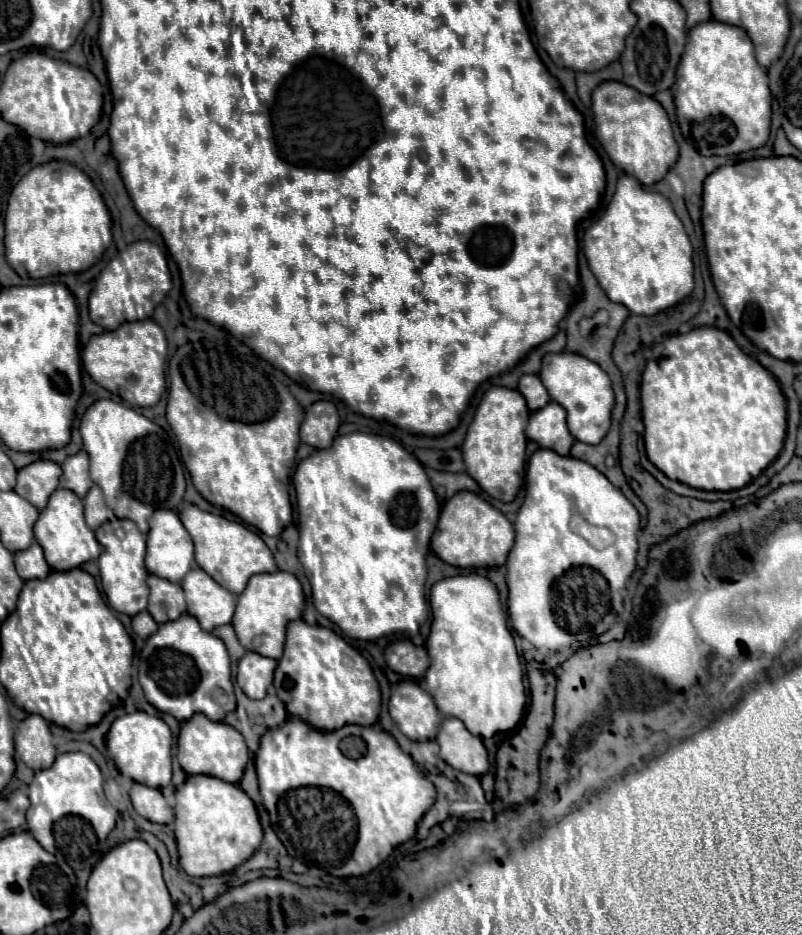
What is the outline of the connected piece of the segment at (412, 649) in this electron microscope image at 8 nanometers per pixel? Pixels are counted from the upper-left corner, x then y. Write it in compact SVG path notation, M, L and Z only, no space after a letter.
M409 639L393 641L385 649L385 659L387 659L387 665L399 675L411 675L421 679L427 669L427 663L417 657L417 647Z

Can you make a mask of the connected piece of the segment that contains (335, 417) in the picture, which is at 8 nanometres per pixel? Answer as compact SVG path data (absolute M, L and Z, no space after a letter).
M317 401L305 411L301 425L301 441L315 447L327 449L339 429L339 413L331 401Z

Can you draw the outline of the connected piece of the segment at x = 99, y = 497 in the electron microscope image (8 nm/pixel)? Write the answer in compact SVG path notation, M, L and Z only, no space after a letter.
M97 485L89 489L89 493L83 499L83 505L85 505L85 521L91 529L101 527L101 523L105 523L109 519L109 509L107 509L103 493Z

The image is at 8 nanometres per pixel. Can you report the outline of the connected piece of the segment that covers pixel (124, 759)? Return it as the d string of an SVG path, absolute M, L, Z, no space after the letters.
M135 711L117 717L107 733L109 757L115 761L121 775L157 789L171 783L171 745L173 745L173 735L167 723L159 717L147 715L145 711Z

